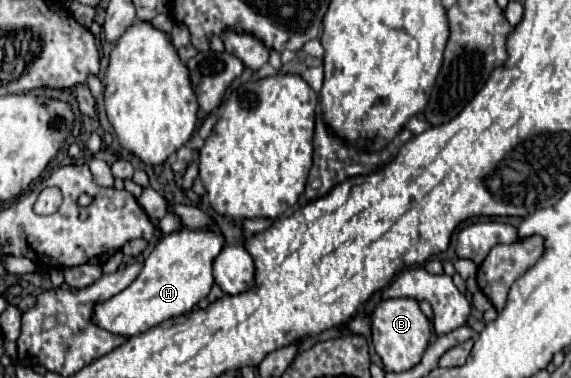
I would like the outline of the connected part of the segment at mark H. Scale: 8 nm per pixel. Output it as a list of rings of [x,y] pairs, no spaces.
[[[179,228],[167,236],[161,236],[151,254],[145,258],[139,276],[119,294],[93,306],[93,324],[111,334],[129,338],[143,334],[145,330],[155,328],[169,318],[191,312],[193,306],[205,298],[213,286],[211,266],[223,246],[223,236],[211,230]]]

